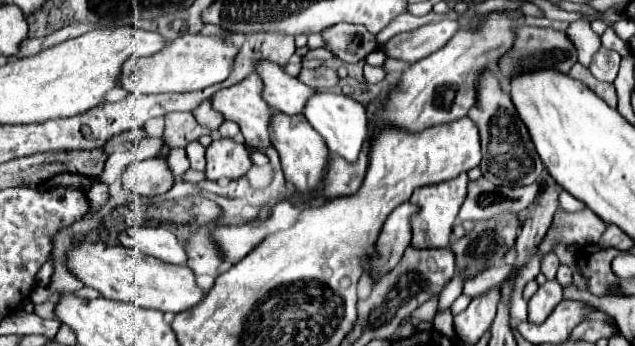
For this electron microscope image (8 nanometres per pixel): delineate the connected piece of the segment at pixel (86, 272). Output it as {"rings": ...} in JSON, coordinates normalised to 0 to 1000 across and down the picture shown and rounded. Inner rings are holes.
{"rings":[[[123,705],[107,734],[107,775],[142,832],[151,832],[173,867],[208,873],[227,890],[246,890],[252,902],[290,902],[324,861],[324,838],[309,821],[309,798],[296,769],[268,769],[255,751],[227,740],[217,723],[167,705]]]}

